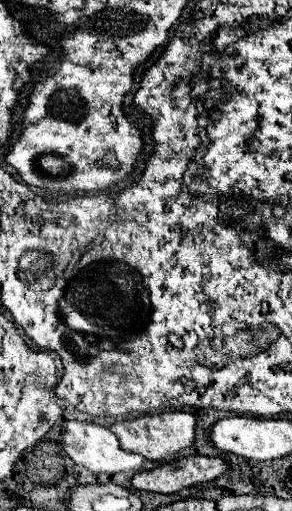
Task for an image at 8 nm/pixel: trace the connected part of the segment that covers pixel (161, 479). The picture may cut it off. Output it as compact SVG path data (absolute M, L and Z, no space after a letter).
M189 456L177 462L165 464L155 470L139 472L133 476L133 486L137 490L173 494L199 482L211 482L229 472L229 464L223 458L209 456Z

